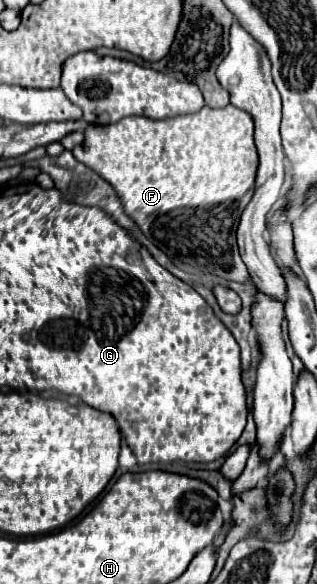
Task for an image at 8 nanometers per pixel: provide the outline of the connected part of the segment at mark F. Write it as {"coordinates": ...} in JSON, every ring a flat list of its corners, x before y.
{"coordinates":[[227,105,221,109,203,107,191,115,169,119,123,117,111,125,89,125,85,141,73,149,77,161,95,169,119,193,125,213,137,223,143,235,157,245,167,257,177,259,185,271,209,273,217,279,245,283,249,273,237,247,237,225,243,209,253,197,257,175,257,147,253,141,253,117]]}

